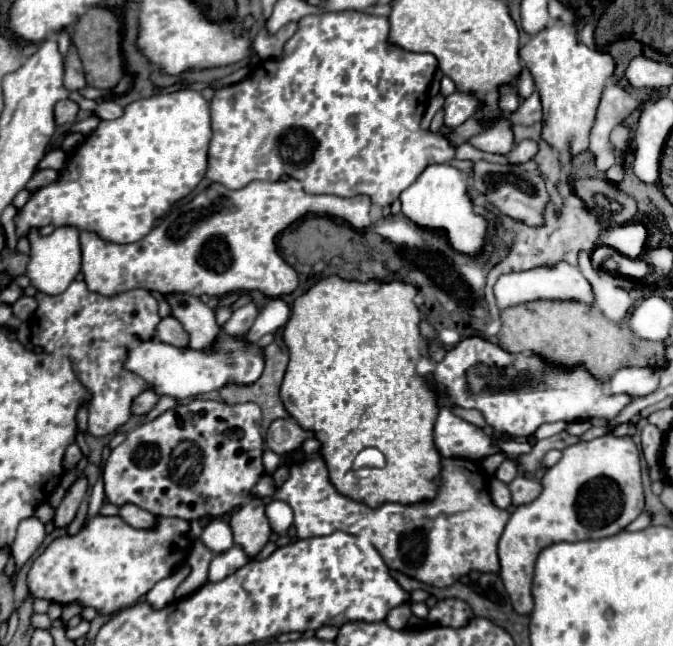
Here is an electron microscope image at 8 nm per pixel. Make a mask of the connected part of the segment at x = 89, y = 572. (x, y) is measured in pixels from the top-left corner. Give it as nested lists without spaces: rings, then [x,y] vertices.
[[[93,516],[89,522],[85,522],[75,536],[59,536],[55,538],[35,560],[27,574],[27,586],[29,594],[33,598],[45,598],[49,602],[59,604],[81,604],[81,606],[93,606],[99,614],[109,616],[115,614],[121,608],[133,606],[141,596],[145,596],[153,584],[159,580],[171,576],[189,556],[193,540],[187,538],[187,530],[191,530],[189,522],[183,522],[181,518],[163,518],[157,516],[155,526],[151,530],[135,530],[127,526],[119,516]]]

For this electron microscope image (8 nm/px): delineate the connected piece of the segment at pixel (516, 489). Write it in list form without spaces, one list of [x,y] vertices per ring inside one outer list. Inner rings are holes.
[[[519,474],[511,484],[509,484],[509,490],[511,490],[511,500],[515,506],[521,506],[521,504],[529,504],[533,502],[539,494],[541,494],[541,484],[535,480],[535,478],[525,478],[523,474]]]

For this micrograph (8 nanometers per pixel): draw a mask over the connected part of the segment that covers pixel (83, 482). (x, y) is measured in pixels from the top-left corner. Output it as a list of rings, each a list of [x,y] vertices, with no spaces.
[[[79,476],[73,486],[65,492],[59,508],[55,510],[55,526],[59,528],[65,528],[77,514],[77,508],[81,504],[81,500],[85,498],[87,494],[87,478],[85,476]]]

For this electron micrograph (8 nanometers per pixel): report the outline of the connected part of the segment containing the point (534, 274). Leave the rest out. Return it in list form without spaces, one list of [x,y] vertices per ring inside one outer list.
[[[557,262],[551,266],[535,266],[531,270],[503,274],[497,278],[493,286],[493,296],[497,300],[499,310],[525,304],[525,302],[533,302],[533,300],[579,300],[585,304],[593,302],[593,292],[591,292],[589,282],[579,272],[579,268],[569,262]]]

